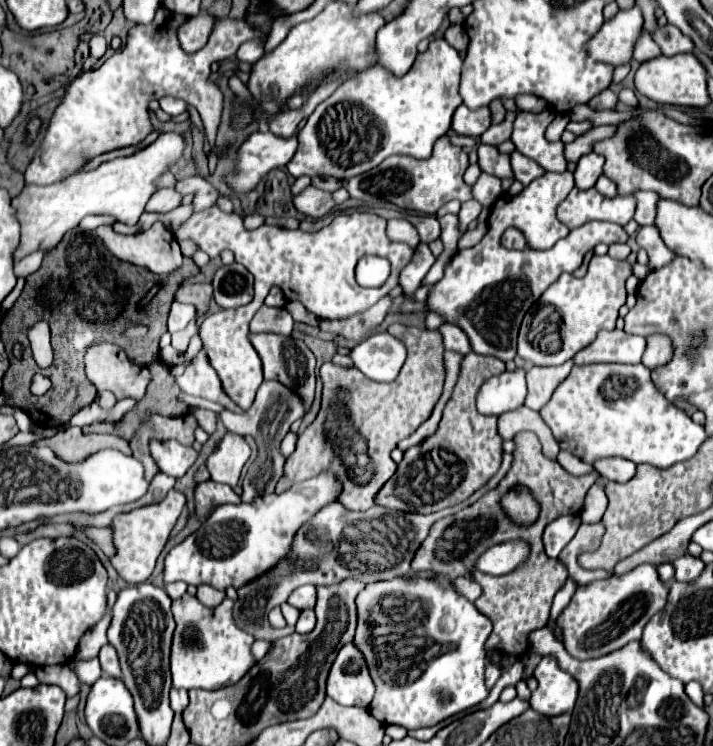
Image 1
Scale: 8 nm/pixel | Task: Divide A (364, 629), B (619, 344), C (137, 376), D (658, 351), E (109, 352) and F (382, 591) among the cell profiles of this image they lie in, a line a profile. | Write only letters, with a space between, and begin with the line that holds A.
A F
B
C E
D

